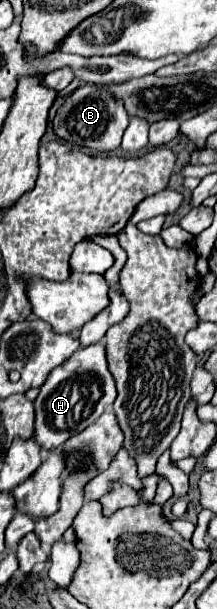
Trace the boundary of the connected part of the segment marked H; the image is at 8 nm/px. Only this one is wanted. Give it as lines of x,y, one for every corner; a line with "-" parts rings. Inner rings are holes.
95,343
91,347
77,349
57,371
51,371
35,405
35,439
69,439
73,433
83,431
95,423
107,405
115,401
115,383
105,363
105,345
-
85,415
85,417
83,417

